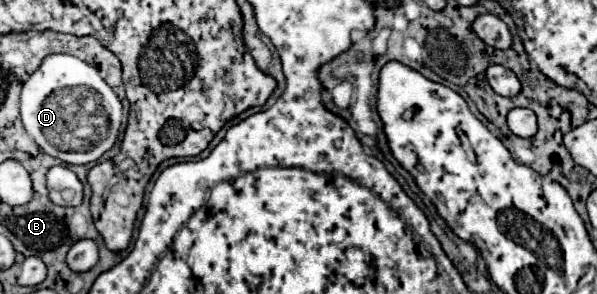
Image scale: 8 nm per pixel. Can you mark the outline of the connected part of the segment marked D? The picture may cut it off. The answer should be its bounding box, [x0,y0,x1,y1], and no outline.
[20,53,122,165]

